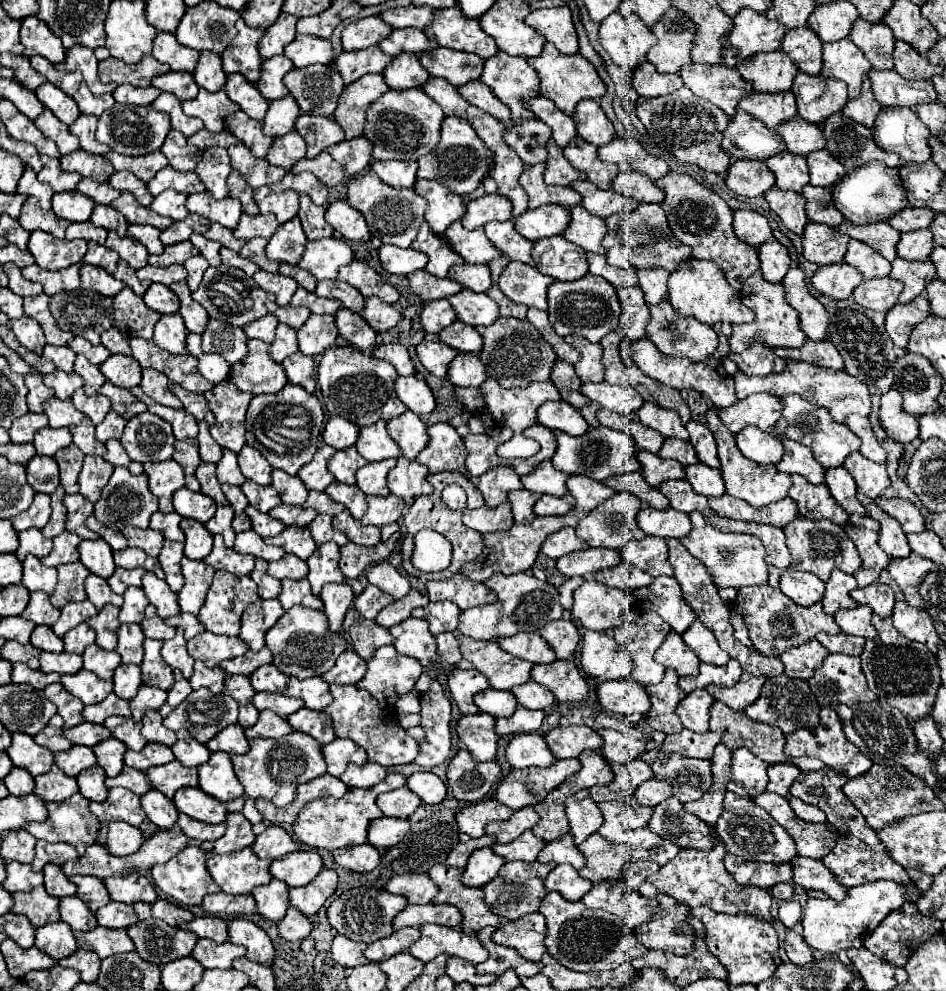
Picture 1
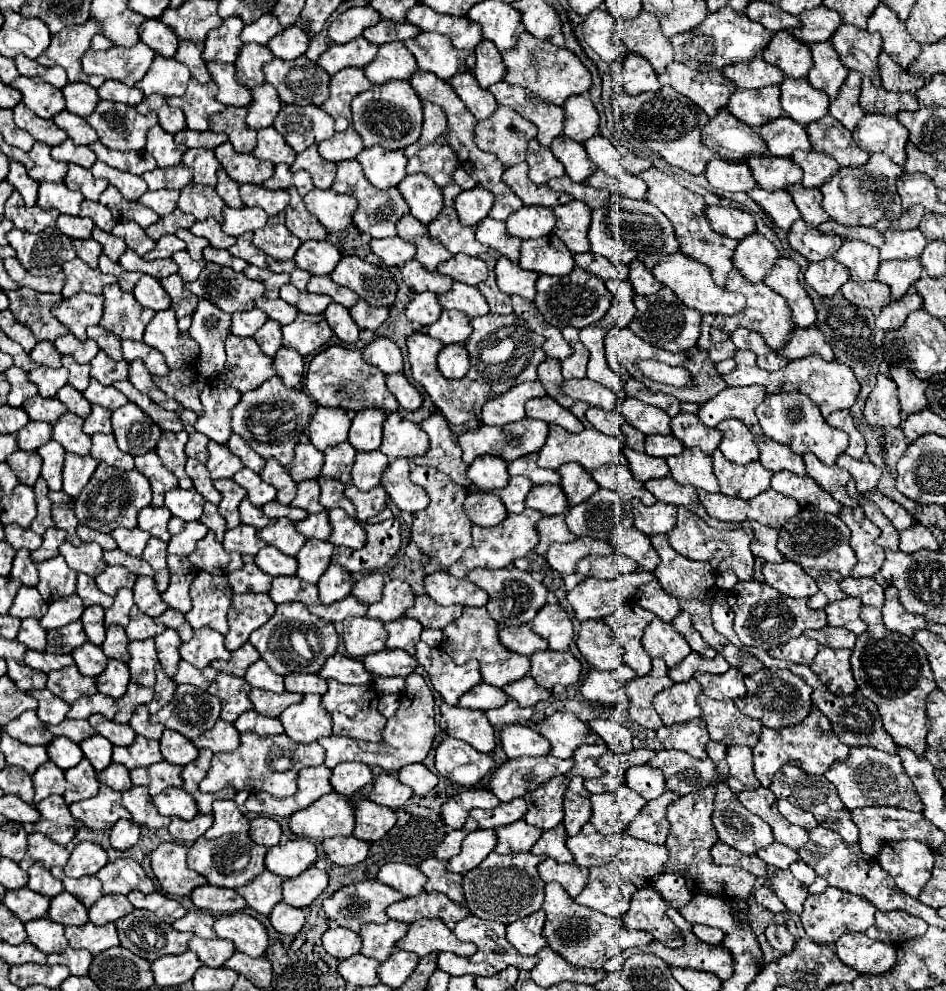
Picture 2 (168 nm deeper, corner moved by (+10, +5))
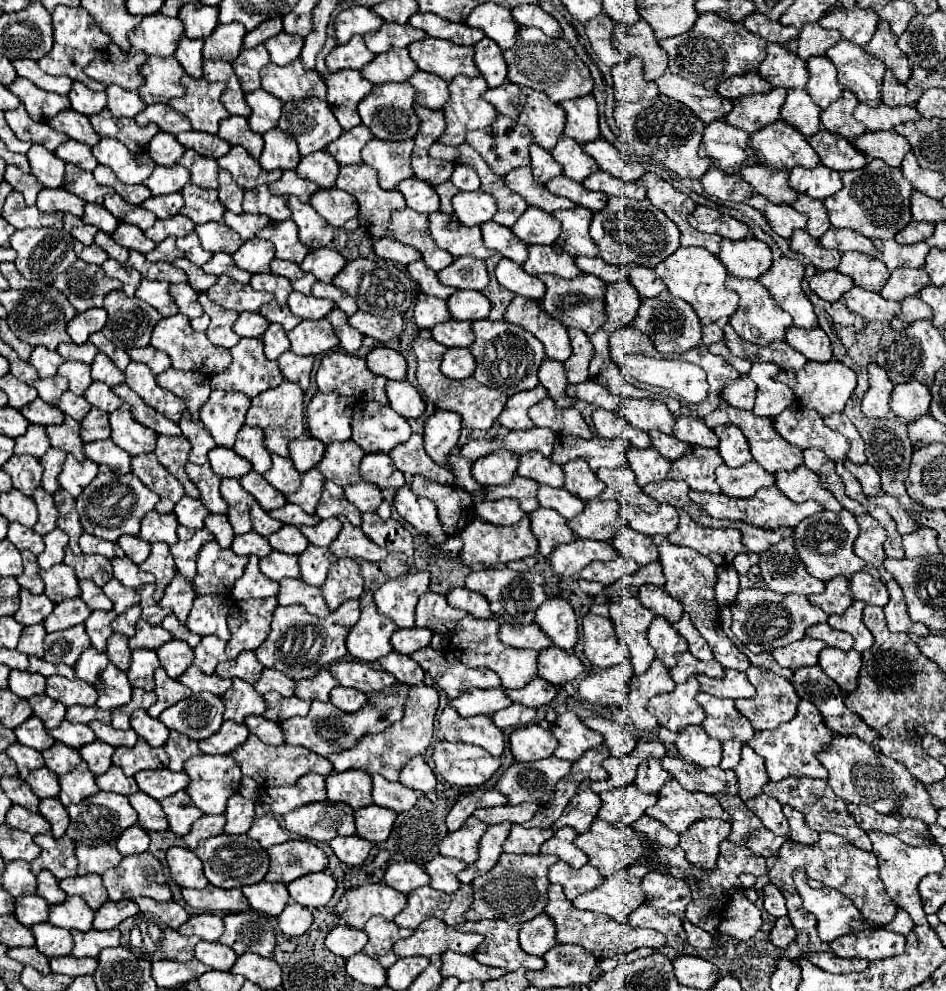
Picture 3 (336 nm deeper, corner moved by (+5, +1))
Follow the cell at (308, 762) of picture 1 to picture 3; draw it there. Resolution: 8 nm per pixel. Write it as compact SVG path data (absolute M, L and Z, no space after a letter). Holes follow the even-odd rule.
M250 735L244 745L234 749L230 753L230 757L234 757L234 761L238 763L238 767L242 769L242 775L252 777L260 787L296 785L296 781L306 773L318 773L318 775L330 775L332 773L330 761L322 755L316 755L316 753L308 751L306 747L292 747L292 745L286 745L286 743L280 745L280 747L272 747L272 745L262 743L254 735Z

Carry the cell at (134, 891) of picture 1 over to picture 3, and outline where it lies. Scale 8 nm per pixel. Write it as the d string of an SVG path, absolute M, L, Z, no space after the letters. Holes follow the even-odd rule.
M150 853L128 855L118 867L108 869L104 875L104 887L112 901L136 899L140 895L170 901L170 889L166 883L166 873L158 859Z

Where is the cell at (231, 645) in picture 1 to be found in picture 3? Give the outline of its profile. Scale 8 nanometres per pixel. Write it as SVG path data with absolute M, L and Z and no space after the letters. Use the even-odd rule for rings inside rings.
M206 635L202 637L202 641L198 643L198 647L194 649L194 665L202 671L202 673L214 673L216 665L226 661L226 653L224 653L226 643L214 635Z

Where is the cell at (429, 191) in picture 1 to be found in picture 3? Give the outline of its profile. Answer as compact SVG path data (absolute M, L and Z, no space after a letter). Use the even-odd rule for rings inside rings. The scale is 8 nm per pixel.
M412 177L412 179L406 179L398 185L398 191L402 191L404 199L406 199L406 205L418 213L436 213L440 211L440 199L438 199L438 193L434 191L432 185L428 185L426 181L418 179L418 177Z

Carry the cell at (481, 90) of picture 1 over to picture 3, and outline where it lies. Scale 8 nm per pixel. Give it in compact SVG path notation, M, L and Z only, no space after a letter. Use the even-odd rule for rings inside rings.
M454 77L448 89L450 99L444 107L448 127L440 137L440 143L462 145L468 131L492 125L492 121L496 119L496 109L482 97L488 89L482 77Z

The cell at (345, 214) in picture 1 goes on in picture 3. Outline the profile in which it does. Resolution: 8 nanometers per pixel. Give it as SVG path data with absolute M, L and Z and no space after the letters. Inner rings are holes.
M336 187L316 191L316 195L310 199L310 205L332 227L342 227L348 219L358 215L358 201L346 191L340 191Z

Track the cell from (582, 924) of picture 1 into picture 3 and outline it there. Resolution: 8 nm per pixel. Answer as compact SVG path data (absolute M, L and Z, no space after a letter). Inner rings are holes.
M550 885L548 889L548 905L546 905L546 915L550 915L550 919L556 925L556 941L558 943L576 943L580 947L584 947L588 953L592 953L598 961L606 959L606 957L616 957L616 955L626 955L638 947L652 947L652 949L662 949L666 945L666 939L660 937L658 931L654 929L636 929L630 925L622 925L606 915L600 913L592 913L592 911L578 911L574 909L572 901L566 899L566 895L562 893L560 885Z

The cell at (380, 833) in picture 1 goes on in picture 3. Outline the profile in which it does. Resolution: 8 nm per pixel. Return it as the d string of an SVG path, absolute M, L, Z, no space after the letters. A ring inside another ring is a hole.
M368 805L356 811L356 833L370 843L382 843L388 839L392 825L396 821L396 813L386 807Z

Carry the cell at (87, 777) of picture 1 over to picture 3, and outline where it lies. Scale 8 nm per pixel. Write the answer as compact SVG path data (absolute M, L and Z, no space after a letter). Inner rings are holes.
M82 761L78 767L66 775L60 777L60 795L58 799L64 803L64 807L72 803L80 803L86 797L96 795L100 789L96 785L96 777L90 773L88 765Z

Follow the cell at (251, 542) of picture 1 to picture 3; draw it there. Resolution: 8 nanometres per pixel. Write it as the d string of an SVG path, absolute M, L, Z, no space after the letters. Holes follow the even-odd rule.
M248 531L244 535L236 535L232 541L232 551L236 555L258 555L258 557L266 557L272 547L268 543L266 537L258 535L256 531Z

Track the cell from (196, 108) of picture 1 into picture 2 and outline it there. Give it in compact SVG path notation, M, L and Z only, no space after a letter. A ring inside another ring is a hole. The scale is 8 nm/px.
M191 77L185 95L183 97L167 97L167 103L185 113L187 129L207 131L209 129L209 117L225 111L225 105L221 105L215 99L215 95L217 95L217 85L213 81L201 85L199 81L195 81Z

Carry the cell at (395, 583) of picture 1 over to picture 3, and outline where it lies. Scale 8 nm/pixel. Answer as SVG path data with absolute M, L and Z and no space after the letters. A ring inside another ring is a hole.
M350 599L346 601L346 605L340 605L338 611L332 611L332 617L320 619L302 609L302 605L290 605L290 607L278 605L272 619L270 637L256 649L258 661L264 667L282 671L292 681L314 677L320 669L340 661L348 653L346 637L360 619L360 606L360 599Z

